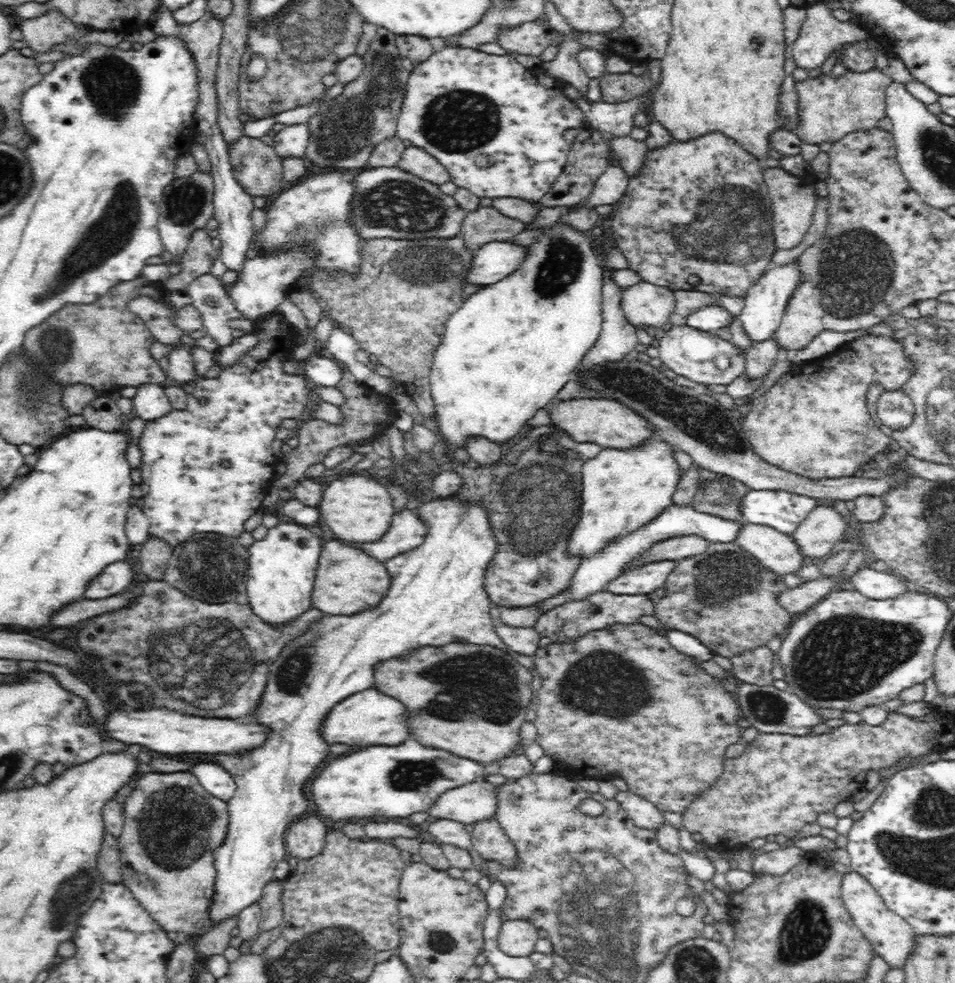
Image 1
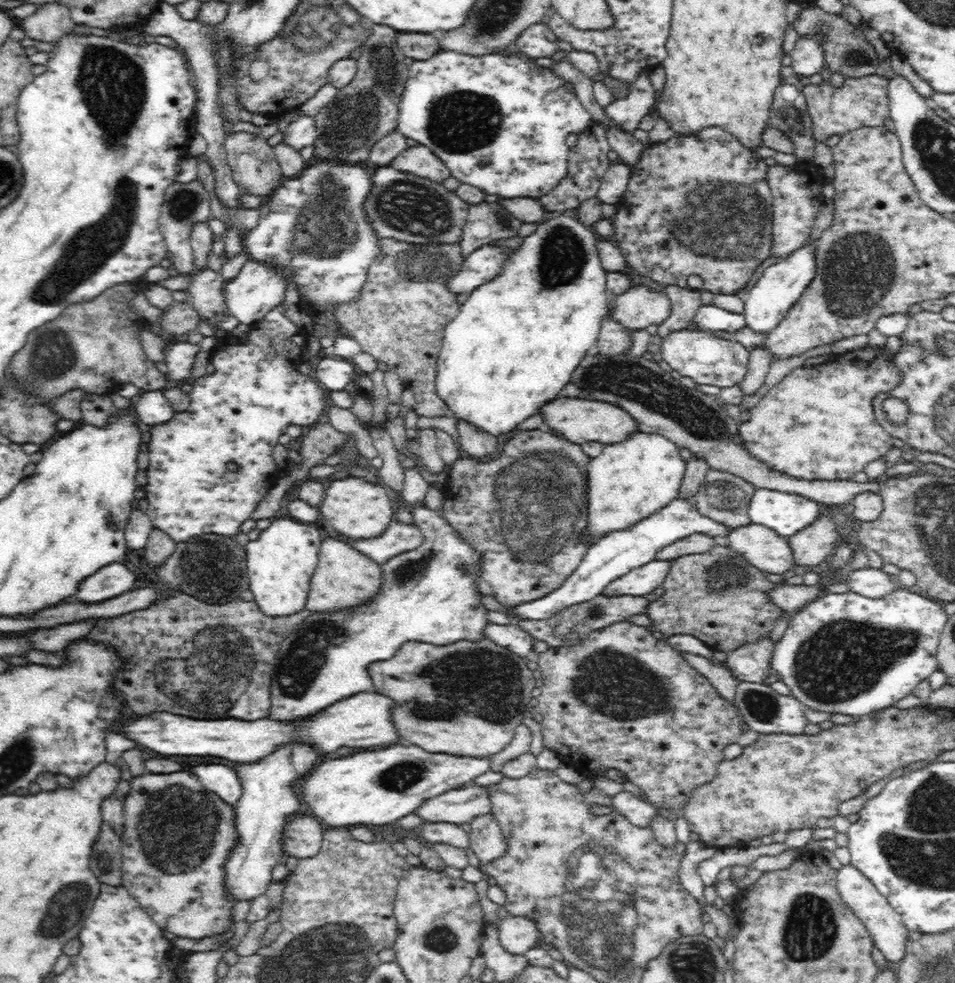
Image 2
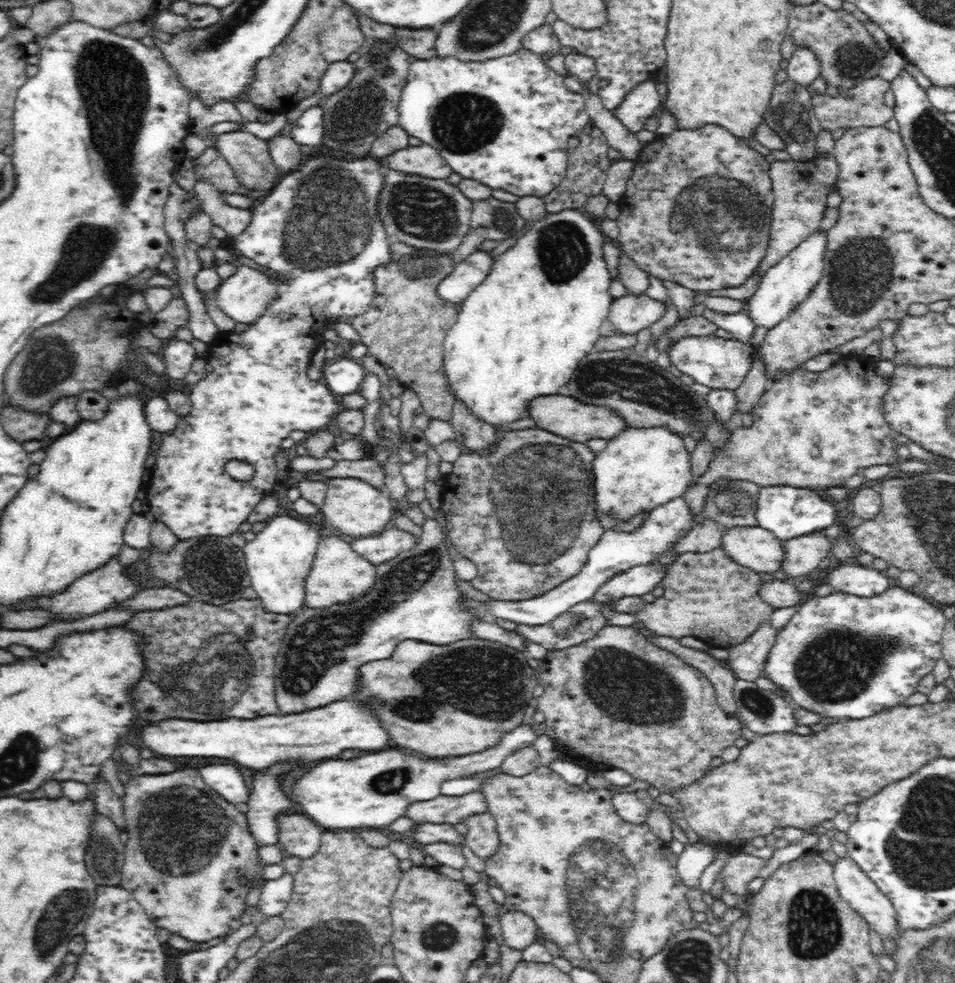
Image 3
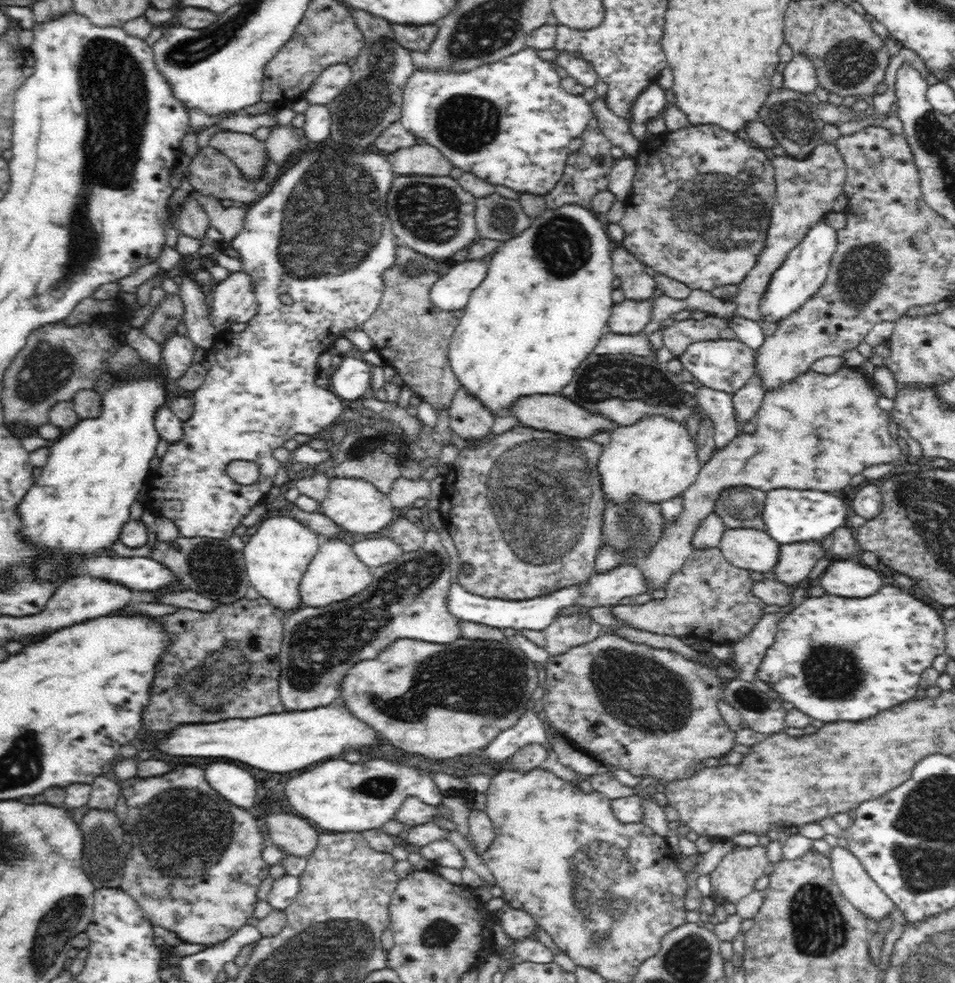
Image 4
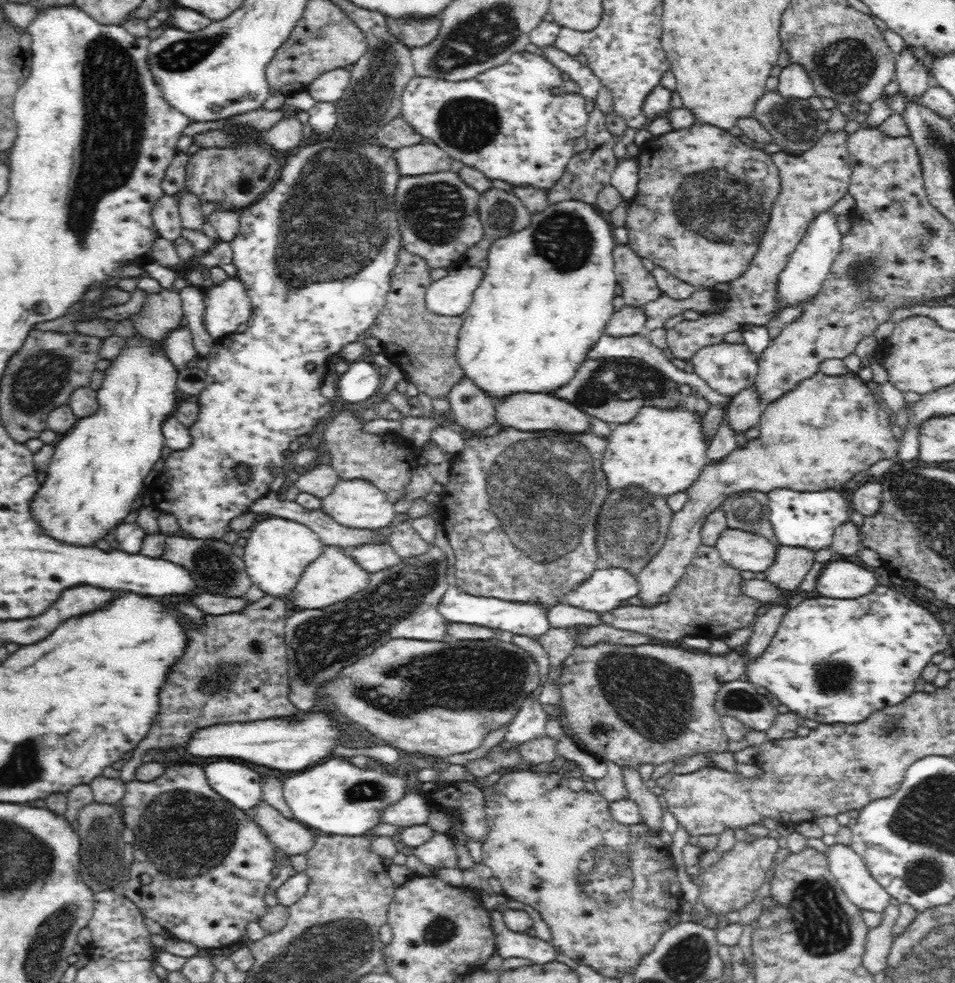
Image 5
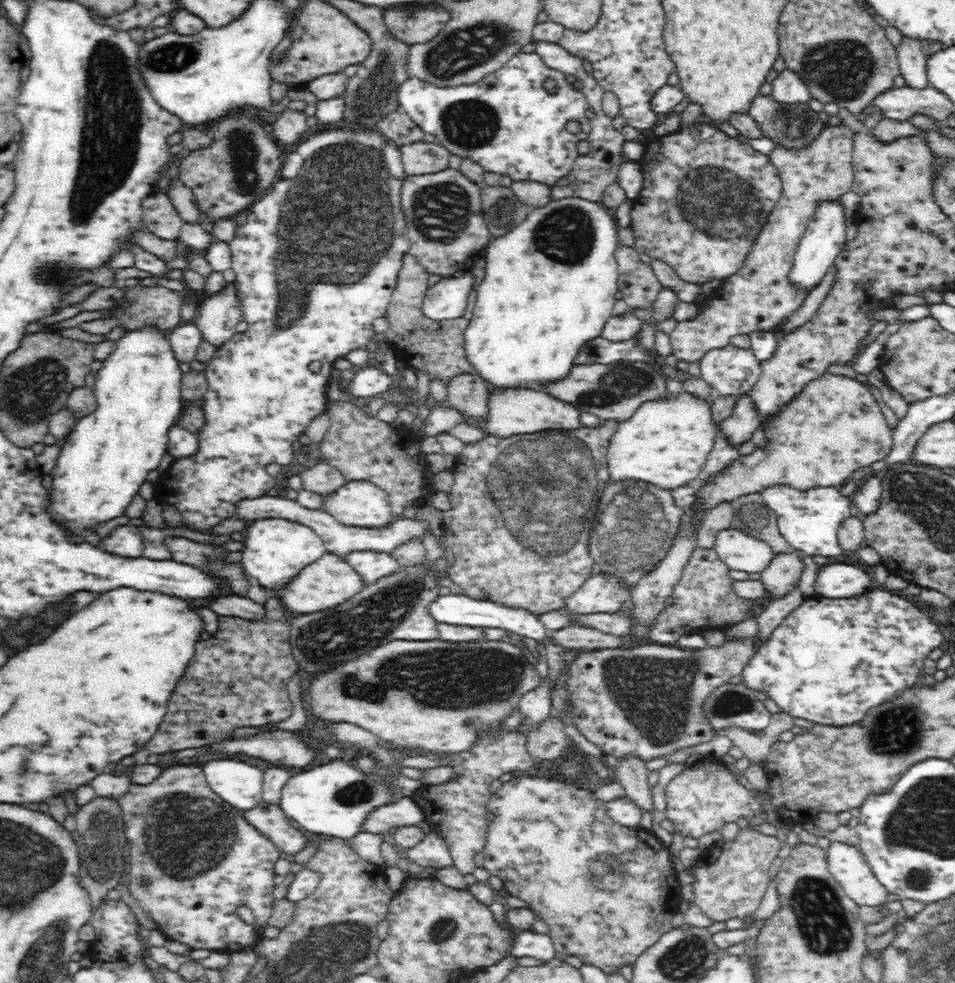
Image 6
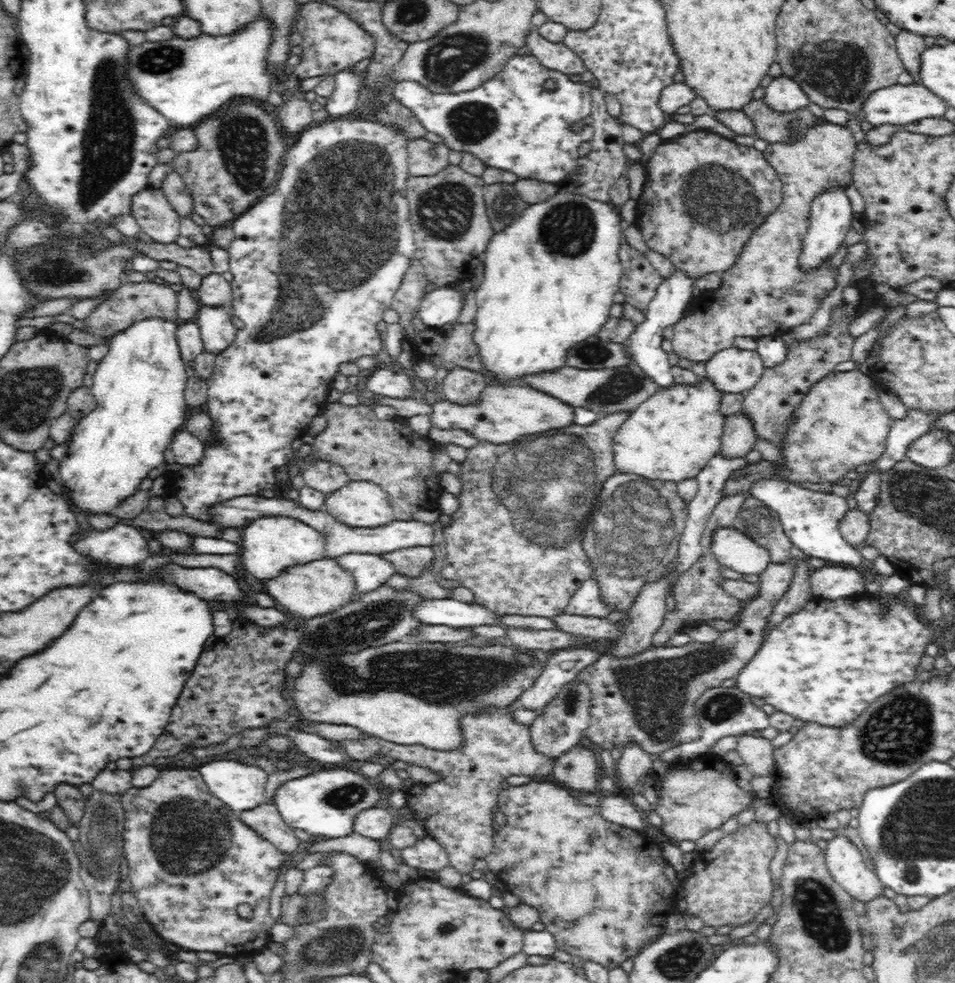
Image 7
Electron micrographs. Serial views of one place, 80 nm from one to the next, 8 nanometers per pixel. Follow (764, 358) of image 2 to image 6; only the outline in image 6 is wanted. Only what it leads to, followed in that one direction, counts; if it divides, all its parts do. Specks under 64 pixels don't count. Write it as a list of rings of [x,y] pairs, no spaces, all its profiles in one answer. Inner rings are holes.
[[[748,393],[737,396],[736,406],[731,411],[732,414],[719,424],[719,429],[726,435],[726,439],[730,439],[734,447],[738,447],[751,438],[754,430],[758,430],[761,418]]]

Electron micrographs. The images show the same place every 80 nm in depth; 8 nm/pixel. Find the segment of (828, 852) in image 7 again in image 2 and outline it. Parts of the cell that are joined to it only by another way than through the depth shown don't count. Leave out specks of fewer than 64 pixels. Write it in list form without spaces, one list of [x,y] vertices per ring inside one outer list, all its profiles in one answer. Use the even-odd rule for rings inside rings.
[[[847,865],[837,870],[837,889],[842,900],[852,909],[855,916],[864,924],[871,934],[876,949],[885,956],[888,962],[899,964],[906,954],[906,942],[910,930],[905,929],[899,914],[890,906],[887,898],[855,866]]]

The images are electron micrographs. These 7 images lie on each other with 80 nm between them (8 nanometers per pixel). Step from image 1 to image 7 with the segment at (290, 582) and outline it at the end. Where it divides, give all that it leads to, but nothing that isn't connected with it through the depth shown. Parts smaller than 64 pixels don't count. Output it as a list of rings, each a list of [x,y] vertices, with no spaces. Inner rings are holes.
[[[270,515],[260,517],[246,524],[241,535],[242,544],[241,564],[257,579],[272,579],[282,574],[284,570],[296,565],[305,565],[312,561],[323,559],[326,540],[314,527],[292,517]]]

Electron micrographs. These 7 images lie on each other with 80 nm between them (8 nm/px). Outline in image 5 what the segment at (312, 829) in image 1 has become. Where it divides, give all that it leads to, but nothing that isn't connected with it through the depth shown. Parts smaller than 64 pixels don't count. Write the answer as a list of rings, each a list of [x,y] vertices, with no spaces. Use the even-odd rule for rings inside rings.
[[[264,800],[250,813],[270,842],[286,852],[286,857],[306,854],[315,845],[315,834],[307,826],[294,822],[289,814],[282,814]]]

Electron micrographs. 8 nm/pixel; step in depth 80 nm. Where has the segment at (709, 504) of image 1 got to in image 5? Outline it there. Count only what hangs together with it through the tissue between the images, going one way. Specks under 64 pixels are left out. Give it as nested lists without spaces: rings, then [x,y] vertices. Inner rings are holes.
[[[744,490],[726,498],[718,508],[726,513],[728,527],[761,534],[777,546],[781,545],[780,542],[776,542],[772,525],[768,521],[769,508],[766,493]]]

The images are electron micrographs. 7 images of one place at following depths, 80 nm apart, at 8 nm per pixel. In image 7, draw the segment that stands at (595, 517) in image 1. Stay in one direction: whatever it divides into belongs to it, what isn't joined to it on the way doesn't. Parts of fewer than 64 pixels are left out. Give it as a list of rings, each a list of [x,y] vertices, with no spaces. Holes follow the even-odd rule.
[[[708,378],[702,379],[701,385],[685,386],[682,384],[663,387],[656,394],[647,398],[636,410],[630,412],[614,436],[613,452],[616,473],[642,475],[647,479],[675,482],[696,478],[697,474],[708,464],[708,460],[721,450],[722,430],[726,416],[720,413],[720,392]]]

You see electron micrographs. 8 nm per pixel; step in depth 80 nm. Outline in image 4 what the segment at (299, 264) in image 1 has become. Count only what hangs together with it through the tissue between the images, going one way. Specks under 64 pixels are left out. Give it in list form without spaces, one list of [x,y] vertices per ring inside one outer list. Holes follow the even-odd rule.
[[[243,270],[233,272],[215,283],[212,296],[211,317],[221,335],[227,332],[226,326],[236,322],[247,323],[256,316],[258,297],[254,293],[252,277]]]

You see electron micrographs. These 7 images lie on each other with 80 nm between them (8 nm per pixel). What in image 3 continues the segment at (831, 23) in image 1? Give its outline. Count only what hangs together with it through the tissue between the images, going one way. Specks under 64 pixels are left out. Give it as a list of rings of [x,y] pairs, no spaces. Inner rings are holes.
[[[797,46],[788,59],[785,71],[796,84],[808,86],[821,75],[821,62],[817,60],[816,53],[807,46]]]

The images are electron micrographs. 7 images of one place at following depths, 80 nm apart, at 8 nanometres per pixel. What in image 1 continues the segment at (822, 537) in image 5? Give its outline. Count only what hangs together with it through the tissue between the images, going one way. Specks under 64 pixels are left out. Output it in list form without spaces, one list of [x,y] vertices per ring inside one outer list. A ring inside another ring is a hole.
[[[749,489],[740,500],[740,513],[746,523],[770,526],[793,534],[800,522],[820,502],[785,490]]]

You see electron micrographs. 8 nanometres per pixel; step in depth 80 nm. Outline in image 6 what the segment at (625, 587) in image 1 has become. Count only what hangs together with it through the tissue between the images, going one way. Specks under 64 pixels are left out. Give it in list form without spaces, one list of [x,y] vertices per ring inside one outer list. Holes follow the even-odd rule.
[[[594,571],[592,576],[567,598],[565,608],[575,614],[616,612],[630,599],[631,590],[621,588],[616,577],[596,574]]]

